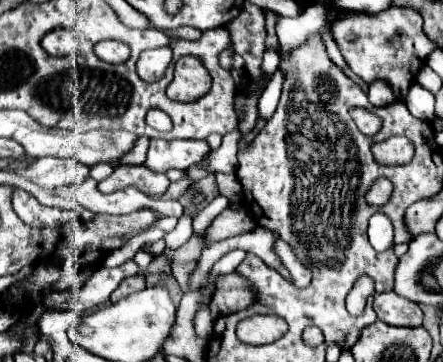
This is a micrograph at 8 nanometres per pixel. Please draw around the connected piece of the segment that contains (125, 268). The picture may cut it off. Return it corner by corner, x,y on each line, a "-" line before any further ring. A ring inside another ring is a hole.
126,261
120,267
98,267
92,277
82,285
82,289
78,291
52,291
44,303
56,311
66,311
66,309
74,309
80,313
86,313
90,309
96,309
98,305
106,303
110,293
120,285
120,281
124,277
132,277
138,275
140,267
134,261

